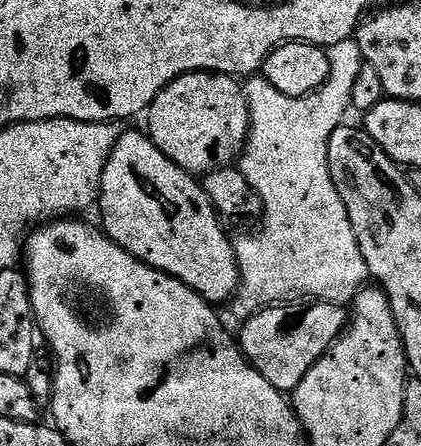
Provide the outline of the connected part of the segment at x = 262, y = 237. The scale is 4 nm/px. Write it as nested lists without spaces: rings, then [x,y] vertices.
[[[354,39],[340,40],[340,44],[329,47],[330,56],[330,75],[328,80],[316,92],[312,92],[303,98],[293,98],[292,96],[284,96],[276,88],[272,88],[270,83],[261,76],[250,76],[245,79],[244,89],[246,91],[246,102],[250,105],[250,135],[246,137],[246,148],[240,155],[240,169],[243,176],[248,180],[248,184],[252,184],[252,188],[260,196],[262,201],[262,217],[260,226],[263,230],[259,234],[246,234],[242,239],[234,242],[234,255],[238,261],[238,287],[236,293],[236,302],[243,310],[243,315],[249,316],[265,307],[275,304],[290,304],[295,300],[321,300],[324,302],[337,302],[339,304],[349,303],[363,289],[368,282],[368,273],[364,256],[361,255],[360,244],[357,243],[356,233],[353,231],[352,222],[348,216],[348,209],[345,208],[344,200],[340,198],[340,194],[333,184],[332,174],[329,171],[328,164],[328,146],[332,134],[337,130],[338,126],[343,125],[346,110],[351,109],[350,105],[350,89],[352,84],[356,84],[356,75],[360,73],[360,68],[364,65],[362,61],[362,53],[360,52],[360,44]]]

